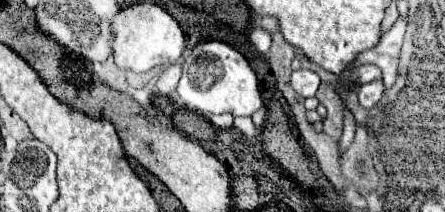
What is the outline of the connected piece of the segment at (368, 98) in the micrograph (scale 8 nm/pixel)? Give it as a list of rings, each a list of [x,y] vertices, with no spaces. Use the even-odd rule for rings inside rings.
[[[374,80],[374,82],[362,84],[362,86],[358,88],[358,100],[360,100],[360,104],[362,104],[364,108],[374,108],[374,106],[380,102],[382,94],[384,94],[384,84],[382,84],[382,80]]]

